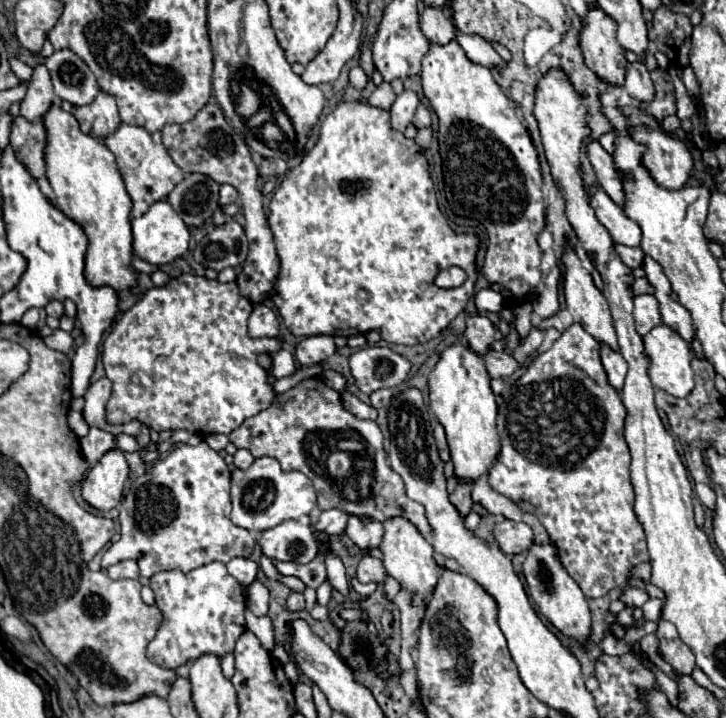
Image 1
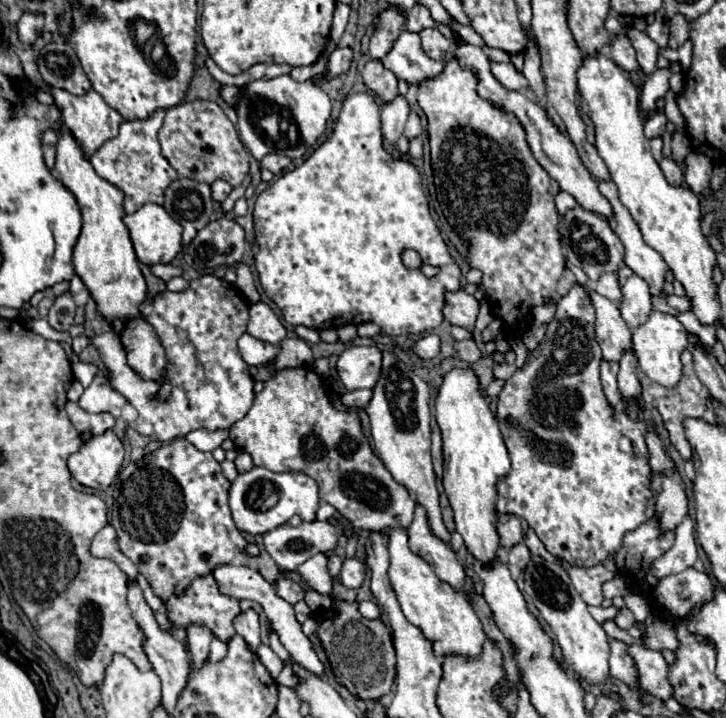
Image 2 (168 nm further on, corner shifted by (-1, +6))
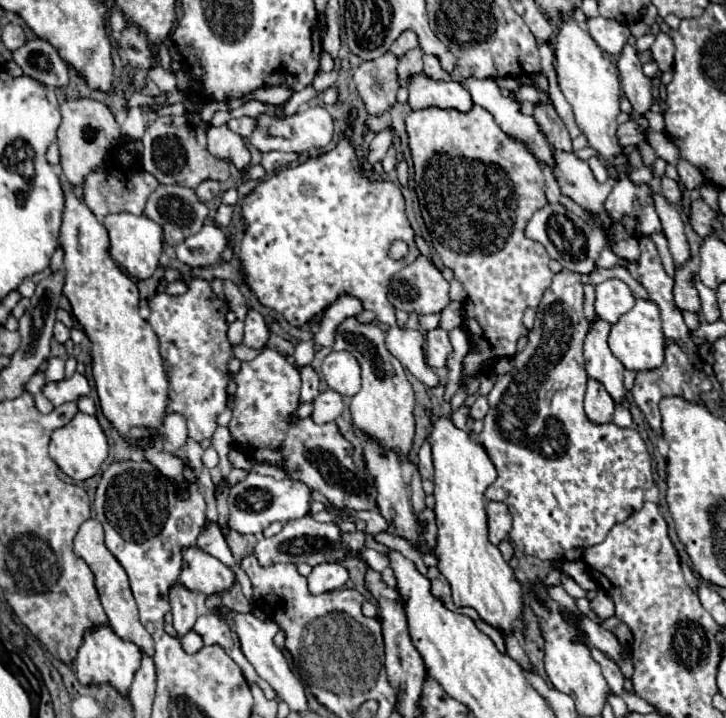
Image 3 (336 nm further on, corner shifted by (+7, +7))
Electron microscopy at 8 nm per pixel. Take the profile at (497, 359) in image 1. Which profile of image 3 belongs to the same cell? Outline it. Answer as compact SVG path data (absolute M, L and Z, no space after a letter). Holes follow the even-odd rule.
M433 329L425 335L425 357L431 367L445 367L451 355L451 341L445 329Z

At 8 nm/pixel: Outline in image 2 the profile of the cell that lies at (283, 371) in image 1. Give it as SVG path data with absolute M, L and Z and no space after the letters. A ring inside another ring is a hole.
M243 334L239 338L239 352L241 352L241 358L247 362L247 364L253 364L253 366L265 366L269 364L271 360L275 360L277 356L277 346L273 344L267 344L267 342L261 342L257 338L253 338L251 334Z

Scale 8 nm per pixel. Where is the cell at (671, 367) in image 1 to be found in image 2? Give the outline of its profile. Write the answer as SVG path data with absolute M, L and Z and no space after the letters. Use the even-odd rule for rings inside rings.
M653 310L649 314L647 322L633 330L633 348L637 354L639 368L645 372L645 376L649 376L651 380L655 380L657 384L663 384L667 388L671 388L671 384L679 382L679 376L683 370L679 356L687 348L687 330L675 316Z

